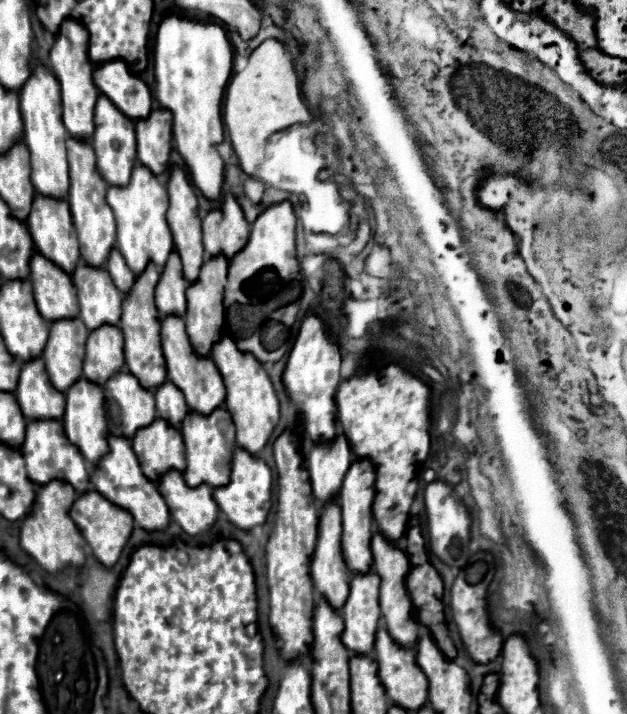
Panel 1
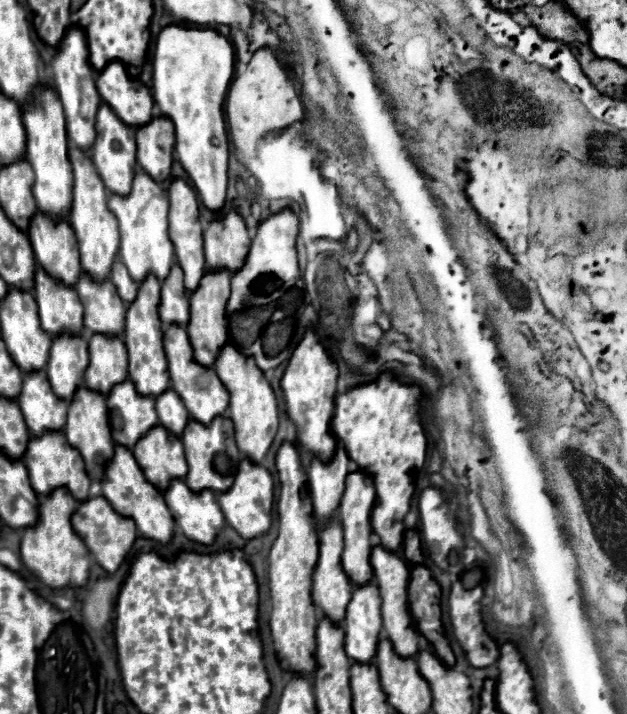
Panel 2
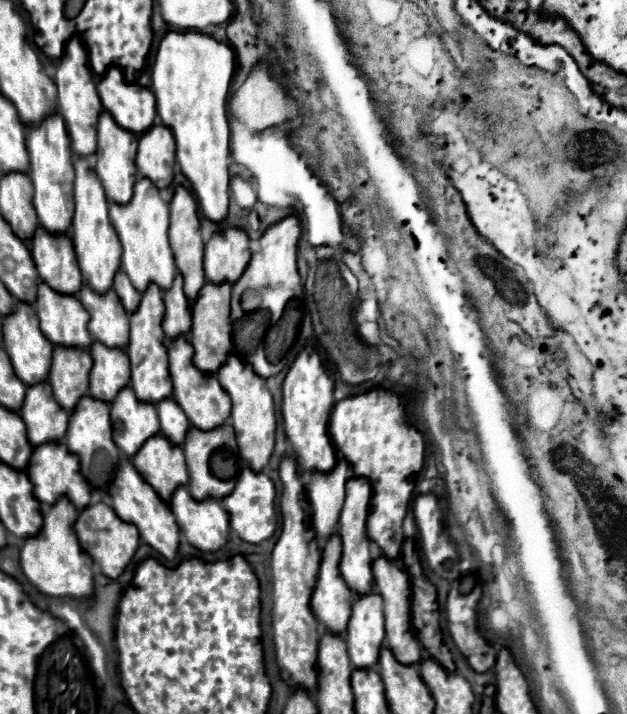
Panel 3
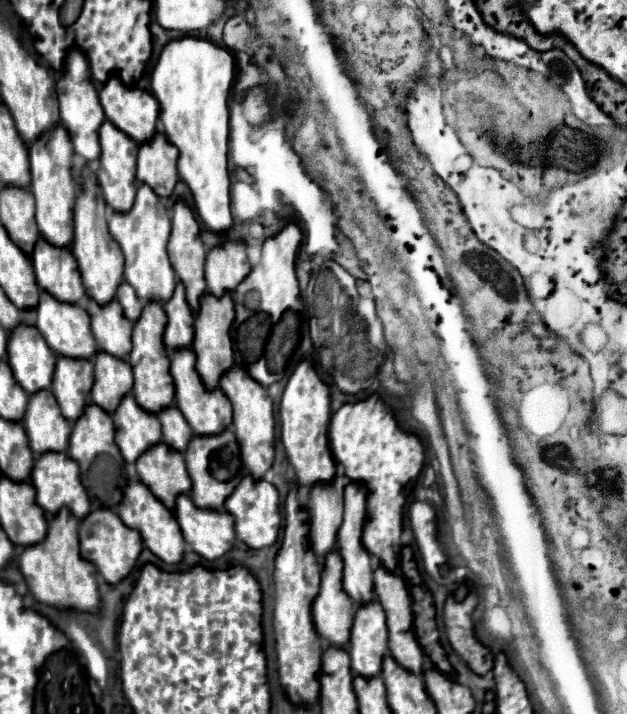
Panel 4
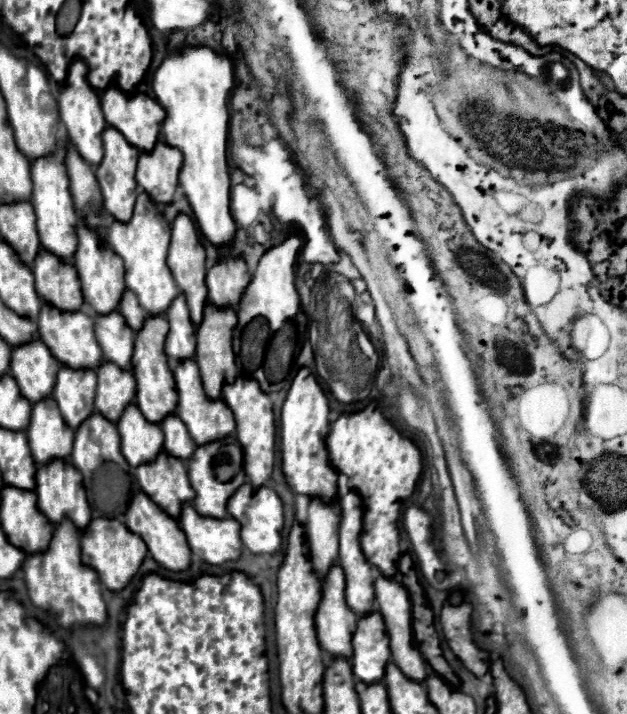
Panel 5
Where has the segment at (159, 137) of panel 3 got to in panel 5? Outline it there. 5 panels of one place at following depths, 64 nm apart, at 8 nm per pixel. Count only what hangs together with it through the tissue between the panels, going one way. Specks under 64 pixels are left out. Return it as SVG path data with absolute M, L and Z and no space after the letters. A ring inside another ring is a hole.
M156 142L156 148L144 156L138 156L136 182L158 204L170 204L178 188L178 174L182 166L182 154L178 148L170 148L164 142Z

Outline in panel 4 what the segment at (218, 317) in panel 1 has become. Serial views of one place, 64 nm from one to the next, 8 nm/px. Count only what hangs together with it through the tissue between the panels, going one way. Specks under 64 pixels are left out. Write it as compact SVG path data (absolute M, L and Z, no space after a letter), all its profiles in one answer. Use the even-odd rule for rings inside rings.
M204 292L204 296L200 298L200 308L196 312L196 320L194 320L192 350L196 354L196 370L202 376L206 388L218 386L220 376L234 364L234 352L232 352L232 340L230 340L232 322L234 322L232 294L224 292L224 296L216 298L210 292Z

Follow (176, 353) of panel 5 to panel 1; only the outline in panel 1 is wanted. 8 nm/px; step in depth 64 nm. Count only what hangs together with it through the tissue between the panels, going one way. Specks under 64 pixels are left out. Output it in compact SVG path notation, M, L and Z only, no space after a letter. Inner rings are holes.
M172 248L168 262L156 284L156 306L160 316L168 314L186 314L186 278L182 274L182 264L178 252Z

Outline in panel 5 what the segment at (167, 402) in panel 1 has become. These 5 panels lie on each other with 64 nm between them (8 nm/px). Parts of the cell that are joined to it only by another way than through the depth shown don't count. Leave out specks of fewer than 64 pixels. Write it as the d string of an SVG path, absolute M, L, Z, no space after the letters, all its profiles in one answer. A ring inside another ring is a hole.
M168 416L168 420L164 420L160 426L164 432L164 450L170 456L186 460L194 452L194 444L192 436L188 436L188 428L184 428L184 422L178 416Z

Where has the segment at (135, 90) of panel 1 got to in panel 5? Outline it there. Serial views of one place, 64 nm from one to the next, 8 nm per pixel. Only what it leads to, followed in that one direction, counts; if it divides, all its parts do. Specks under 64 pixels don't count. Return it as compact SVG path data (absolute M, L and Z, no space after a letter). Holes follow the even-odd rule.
M110 84L102 96L100 96L100 104L102 104L102 112L104 112L104 120L114 126L118 132L124 134L124 138L136 146L138 150L144 150L144 152L150 152L158 140L158 130L160 130L160 122L164 120L164 110L162 106L144 96L144 94L136 94L136 96L126 96L124 90L116 88L114 84Z

